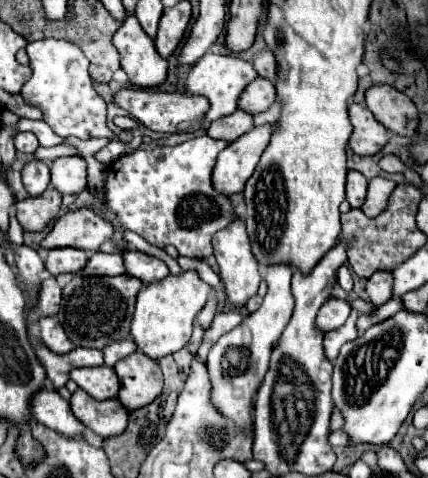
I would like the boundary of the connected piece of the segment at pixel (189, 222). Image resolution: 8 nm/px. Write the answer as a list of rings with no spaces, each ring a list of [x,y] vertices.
[[[203,134],[177,146],[139,148],[115,160],[107,168],[105,200],[109,212],[103,216],[115,226],[113,240],[121,242],[123,230],[129,228],[159,248],[173,244],[181,256],[209,258],[213,234],[227,228],[237,216],[231,198],[217,192],[211,180],[217,154],[225,146],[227,142]]]

